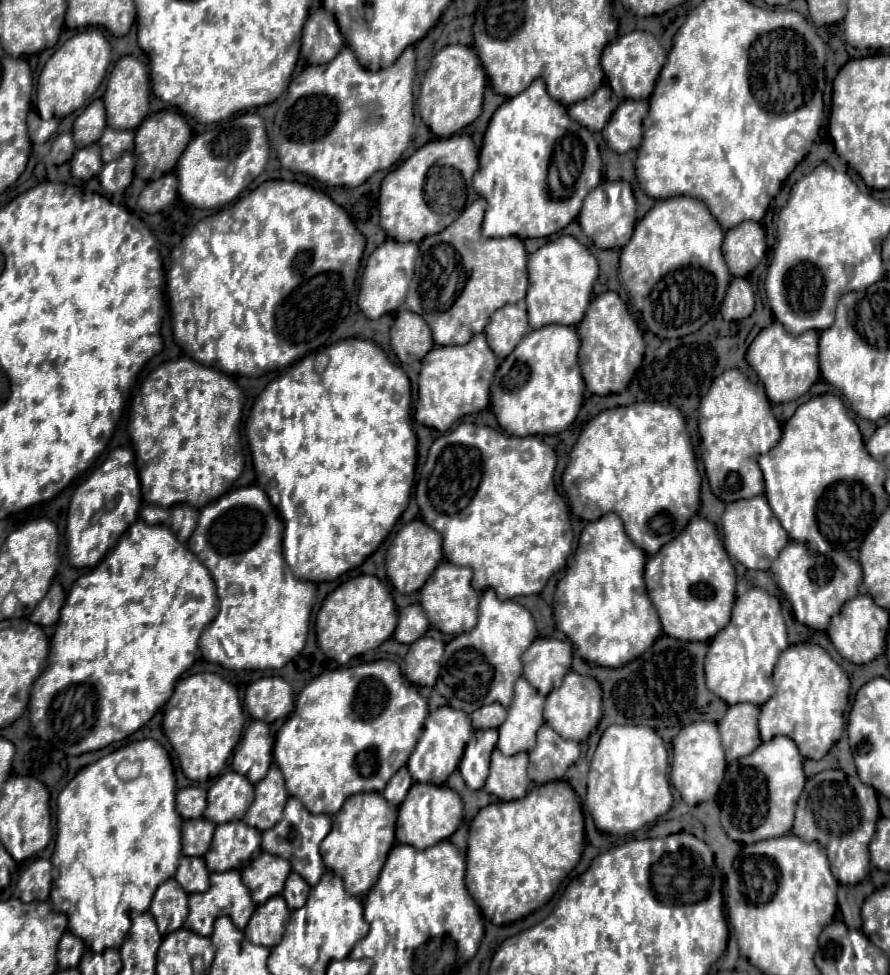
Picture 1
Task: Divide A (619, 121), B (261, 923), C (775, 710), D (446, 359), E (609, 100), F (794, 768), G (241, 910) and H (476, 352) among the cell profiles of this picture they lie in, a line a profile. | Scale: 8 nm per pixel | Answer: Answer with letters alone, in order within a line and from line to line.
A
B
C
D H
E
F
G

